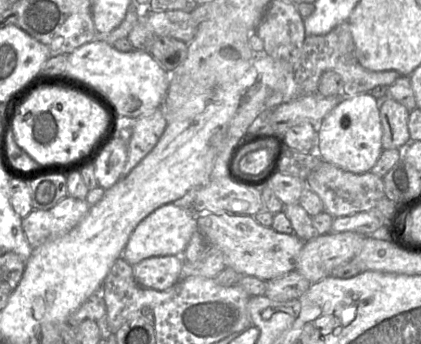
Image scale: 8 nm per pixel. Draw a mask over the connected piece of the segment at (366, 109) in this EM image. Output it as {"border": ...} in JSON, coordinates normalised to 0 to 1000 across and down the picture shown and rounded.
{"border":[[[879,270],[815,282],[793,317],[753,363],[751,445],[767,471],[817,497],[876,500],[907,445],[903,294]]]}

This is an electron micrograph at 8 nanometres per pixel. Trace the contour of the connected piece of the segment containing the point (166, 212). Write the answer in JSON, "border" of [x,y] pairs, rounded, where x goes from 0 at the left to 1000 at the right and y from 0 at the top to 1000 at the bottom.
{"border":[[[416,590],[392,593],[328,651],[287,747],[318,773],[366,744],[432,741],[463,672],[468,672],[468,634],[454,613]]]}

